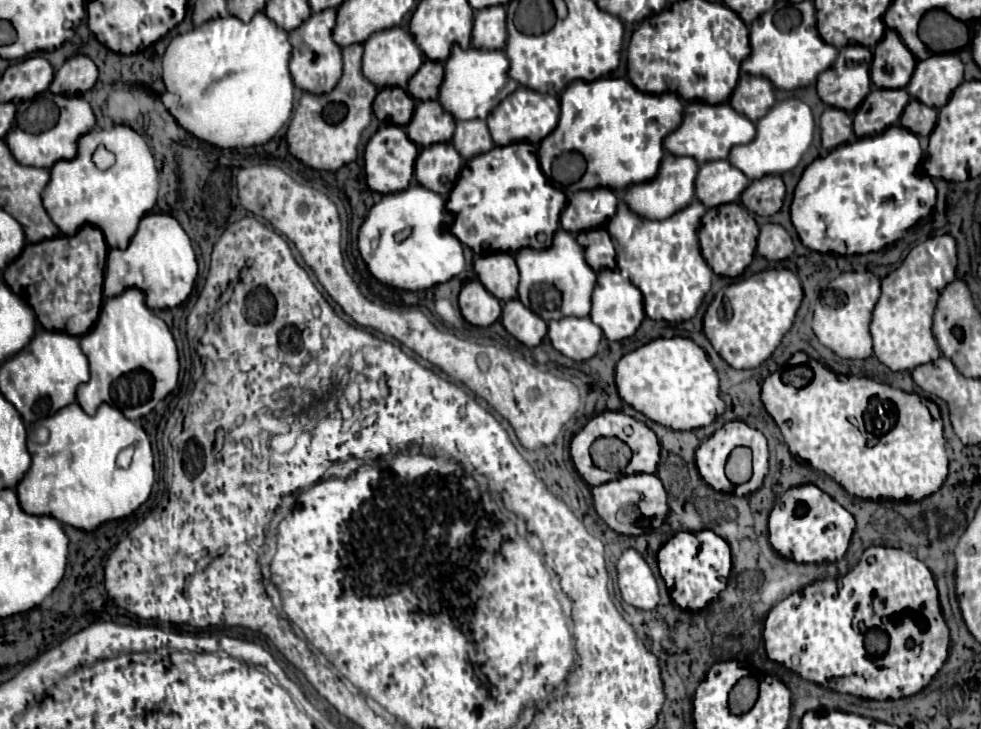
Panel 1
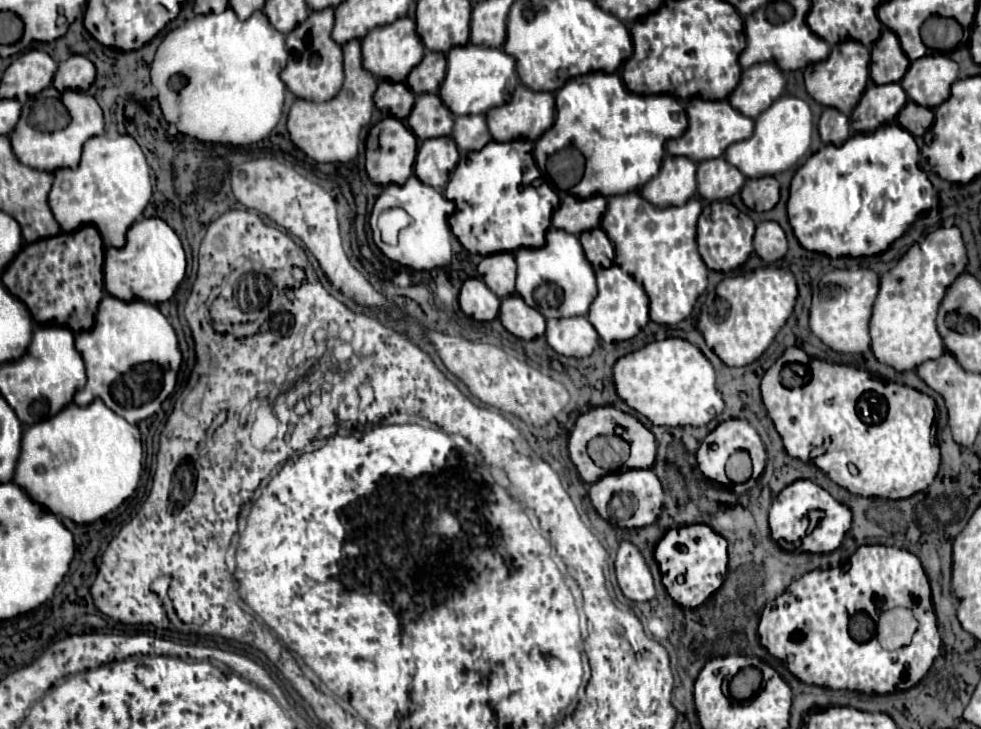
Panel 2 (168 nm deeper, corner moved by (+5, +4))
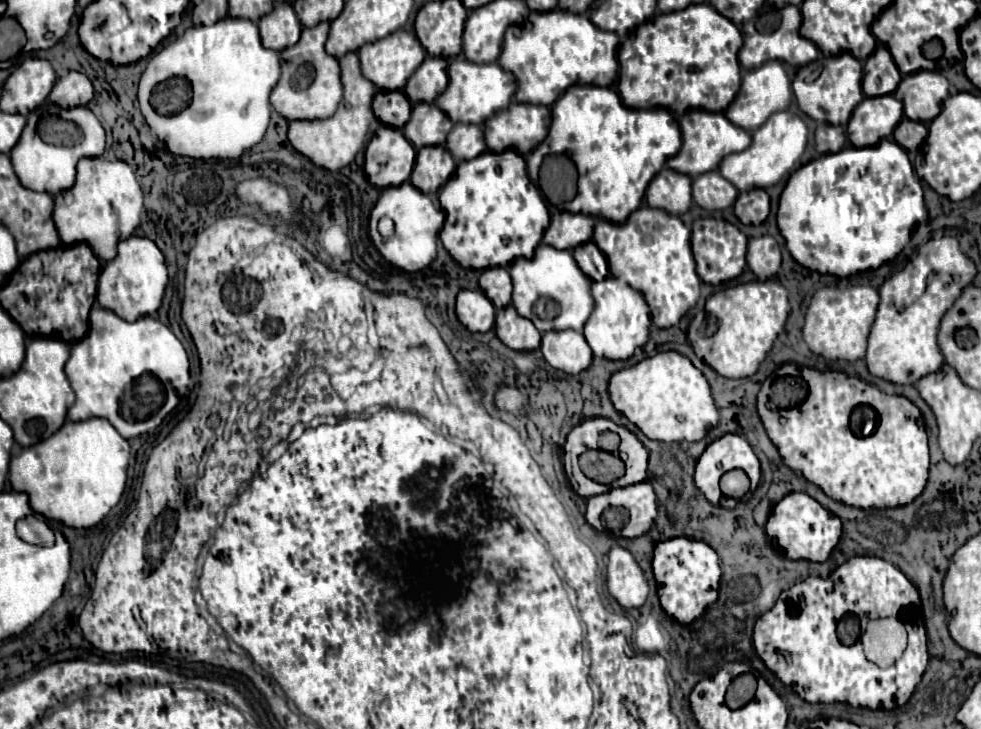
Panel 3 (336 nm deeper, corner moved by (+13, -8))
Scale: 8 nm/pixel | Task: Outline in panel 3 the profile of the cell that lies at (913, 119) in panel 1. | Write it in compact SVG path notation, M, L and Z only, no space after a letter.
M903 118L893 132L893 140L909 152L915 152L923 144L925 136L927 136L927 126L921 122L913 122L909 118Z

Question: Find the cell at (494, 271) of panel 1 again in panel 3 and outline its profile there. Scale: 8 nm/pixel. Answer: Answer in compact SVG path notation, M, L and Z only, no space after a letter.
M487 268L479 278L481 290L489 296L495 308L511 304L511 276L505 268Z

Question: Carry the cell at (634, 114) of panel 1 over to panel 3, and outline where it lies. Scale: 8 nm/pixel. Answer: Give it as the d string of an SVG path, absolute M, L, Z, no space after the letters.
M573 86L553 104L553 122L549 136L527 156L527 172L533 182L537 182L537 172L543 156L565 152L577 164L579 170L579 192L575 200L569 202L569 212L605 218L613 224L621 224L629 212L635 212L645 198L645 188L649 180L663 168L663 164L677 154L681 146L681 130L675 116L665 108L655 110L633 110L627 108L613 88L601 86Z

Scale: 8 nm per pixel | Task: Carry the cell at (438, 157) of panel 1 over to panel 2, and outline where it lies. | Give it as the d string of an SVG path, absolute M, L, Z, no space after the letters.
M451 136L423 140L415 160L415 176L433 188L443 188L457 166L459 152Z

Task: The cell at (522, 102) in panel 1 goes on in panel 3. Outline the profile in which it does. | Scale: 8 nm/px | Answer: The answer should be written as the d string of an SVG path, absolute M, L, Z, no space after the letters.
M513 102L509 108L491 116L483 124L483 132L491 152L503 152L513 148L513 152L521 152L521 156L527 156L533 152L533 148L537 148L537 144L541 144L541 140L545 140L549 132L549 124L551 124L551 110L547 106Z

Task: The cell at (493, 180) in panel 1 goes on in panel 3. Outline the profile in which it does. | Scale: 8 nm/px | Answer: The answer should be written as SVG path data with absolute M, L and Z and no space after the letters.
M505 150L501 154L495 152L483 152L481 156L459 162L453 176L447 180L443 190L439 192L439 202L445 212L445 224L441 228L441 242L445 250L463 266L463 268L475 268L485 270L493 266L509 266L511 260L519 256L533 256L537 244L541 242L541 236L545 228L549 226L549 212L547 206L539 194L539 190L531 184L525 168L525 160L521 154L513 150Z

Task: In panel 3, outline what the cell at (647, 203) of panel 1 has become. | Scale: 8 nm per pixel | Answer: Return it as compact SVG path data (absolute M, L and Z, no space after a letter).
M663 168L649 184L645 200L651 208L665 208L673 216L681 216L691 206L691 178L671 168Z

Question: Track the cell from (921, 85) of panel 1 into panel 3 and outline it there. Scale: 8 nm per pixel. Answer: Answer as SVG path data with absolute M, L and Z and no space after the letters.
M921 70L901 80L893 96L903 102L905 116L917 122L931 122L939 116L943 100L949 96L949 82L939 72Z

